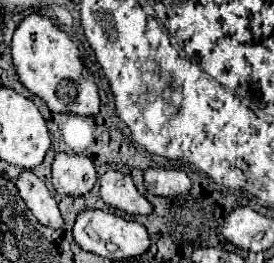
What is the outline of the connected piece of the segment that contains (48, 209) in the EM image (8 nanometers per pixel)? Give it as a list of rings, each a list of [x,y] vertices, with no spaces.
[[[22,170],[22,174],[16,180],[16,188],[38,222],[42,222],[52,230],[60,230],[64,226],[64,218],[58,210],[58,202],[50,194],[48,186],[36,174],[32,174],[30,170]]]

